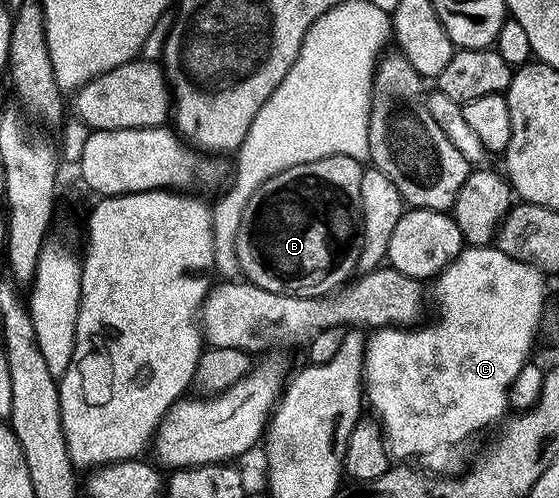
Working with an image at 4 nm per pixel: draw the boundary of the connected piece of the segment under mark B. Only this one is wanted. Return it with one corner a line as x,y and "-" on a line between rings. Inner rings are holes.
326,156
317,158
313,162
305,162
293,166
289,170
281,170
281,174
268,176
262,182
254,185
249,202
241,214
241,226
237,230
237,262
242,279
248,284
261,286
261,290
273,290
273,294
289,294
297,298
313,298
314,296
325,296
348,283
356,275
359,266
359,251
363,241
363,211
361,210
361,174
364,165
358,160
348,156

